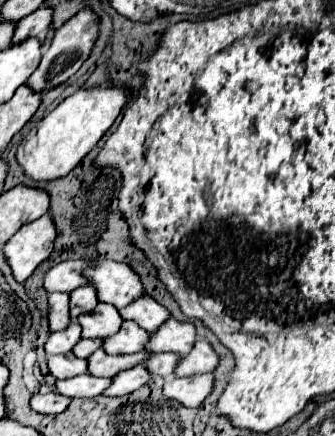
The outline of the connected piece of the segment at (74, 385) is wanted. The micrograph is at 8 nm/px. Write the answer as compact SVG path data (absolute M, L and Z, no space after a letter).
M85 373L81 377L55 381L55 391L59 395L69 397L69 399L73 399L73 397L97 397L103 389L109 387L109 383L111 383L111 379L91 377L89 373Z

